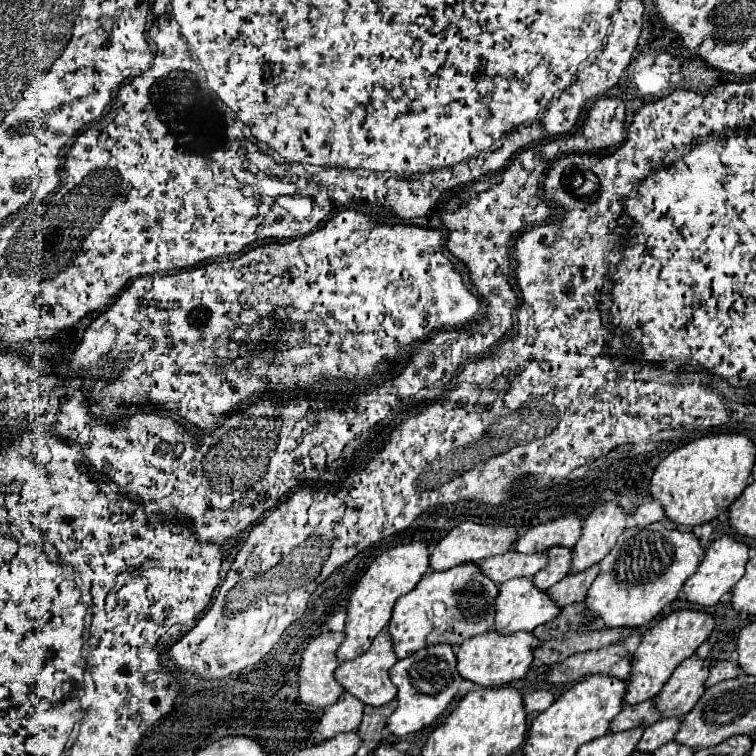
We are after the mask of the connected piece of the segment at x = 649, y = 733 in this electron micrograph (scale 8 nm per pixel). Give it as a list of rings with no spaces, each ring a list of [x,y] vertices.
[[[660,719],[660,721],[656,721],[654,725],[644,729],[644,735],[642,735],[640,743],[636,745],[636,751],[654,753],[658,747],[672,741],[678,729],[680,729],[680,719]]]

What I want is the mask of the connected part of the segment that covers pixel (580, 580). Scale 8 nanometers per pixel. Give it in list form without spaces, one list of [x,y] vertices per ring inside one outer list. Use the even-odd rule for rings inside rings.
[[[598,565],[582,571],[582,573],[570,573],[566,575],[562,581],[558,581],[556,585],[552,585],[550,589],[546,589],[546,595],[562,609],[566,605],[572,605],[576,601],[584,601],[584,595],[588,591],[588,587],[592,585],[592,581],[596,579],[596,571]]]

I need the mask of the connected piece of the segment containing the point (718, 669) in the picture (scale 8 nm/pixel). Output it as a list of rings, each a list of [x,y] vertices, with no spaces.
[[[718,661],[718,663],[714,663],[710,667],[710,675],[704,681],[704,685],[712,687],[712,685],[716,685],[720,681],[726,681],[726,679],[732,679],[732,677],[738,677],[738,675],[740,675],[740,667],[738,665],[730,663],[730,661]]]

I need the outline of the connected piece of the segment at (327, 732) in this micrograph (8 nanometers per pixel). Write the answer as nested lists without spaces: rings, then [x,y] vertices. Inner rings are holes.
[[[342,693],[340,699],[326,707],[322,713],[322,719],[318,721],[316,733],[318,733],[318,741],[326,741],[332,739],[332,735],[338,733],[348,733],[348,731],[356,731],[356,727],[360,725],[360,715],[364,711],[364,705],[348,693]]]

